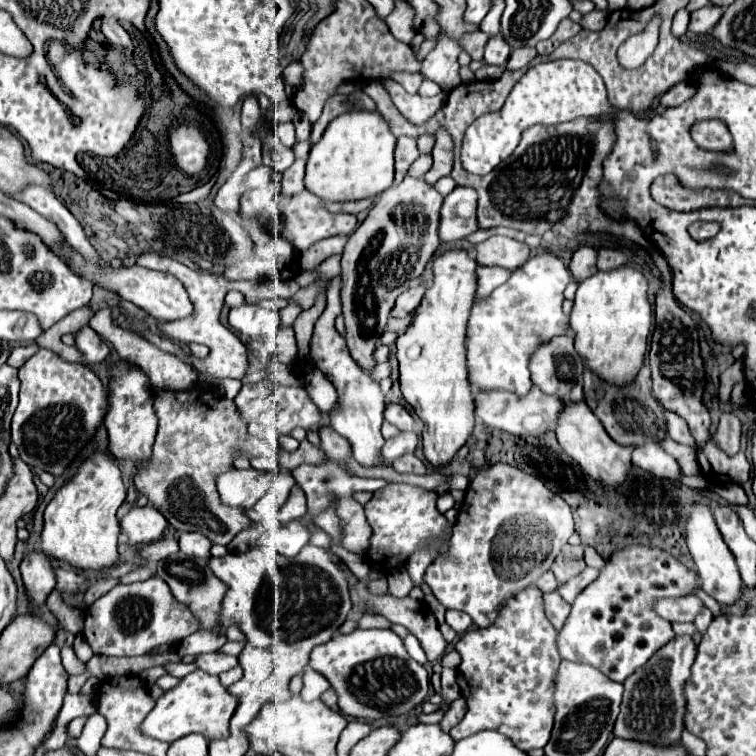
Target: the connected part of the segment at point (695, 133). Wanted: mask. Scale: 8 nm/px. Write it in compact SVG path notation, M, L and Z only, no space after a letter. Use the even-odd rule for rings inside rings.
M710 119L710 121L700 121L698 125L692 127L692 137L700 149L706 151L722 151L730 153L732 151L732 135L728 127L722 121Z

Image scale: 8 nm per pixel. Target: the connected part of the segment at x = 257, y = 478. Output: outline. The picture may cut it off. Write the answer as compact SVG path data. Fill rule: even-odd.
M232 467L226 473L216 477L218 493L222 503L230 507L250 509L254 503L266 495L270 481L274 479L274 471L258 471L258 469L236 469Z

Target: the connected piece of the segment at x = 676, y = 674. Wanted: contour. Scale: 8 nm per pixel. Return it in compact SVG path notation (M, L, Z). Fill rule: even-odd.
M676 637L662 651L656 651L648 663L624 681L620 715L614 725L614 737L636 739L642 743L670 747L680 741L684 731L684 685L690 679L690 667L696 659L696 643L690 637Z

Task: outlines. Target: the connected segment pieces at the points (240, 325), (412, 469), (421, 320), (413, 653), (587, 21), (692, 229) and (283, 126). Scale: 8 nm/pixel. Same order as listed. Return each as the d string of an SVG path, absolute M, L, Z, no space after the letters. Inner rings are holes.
M244 303L242 307L230 309L228 315L230 325L250 339L262 339L268 333L280 329L280 313L272 309L264 309L260 305Z
M406 453L402 457L398 457L392 467L398 471L398 473L416 473L416 475L424 475L428 471L426 463L420 461L414 453Z
M448 251L432 263L434 279L412 315L410 327L396 339L396 359L402 395L424 421L424 457L434 467L444 467L470 439L474 427L474 399L468 383L464 341L476 293L476 261L466 251Z
M408 635L406 639L404 639L404 645L406 645L406 649L408 649L408 653L410 653L410 657L412 659L416 659L418 663L426 663L428 659L426 659L426 653L424 653L424 649L422 649L422 645L420 645L420 641L414 637L414 635Z
M594 9L586 15L582 15L582 29L588 29L588 31L600 31L604 25L606 25L606 17L608 17L608 11L600 11L600 9Z
M696 221L688 227L688 233L692 235L692 239L696 241L704 241L704 239L710 239L714 237L716 233L720 231L720 223L702 223L702 221Z
M280 123L276 127L276 135L280 137L280 141L286 145L286 147L292 147L296 143L295 128L292 123Z

